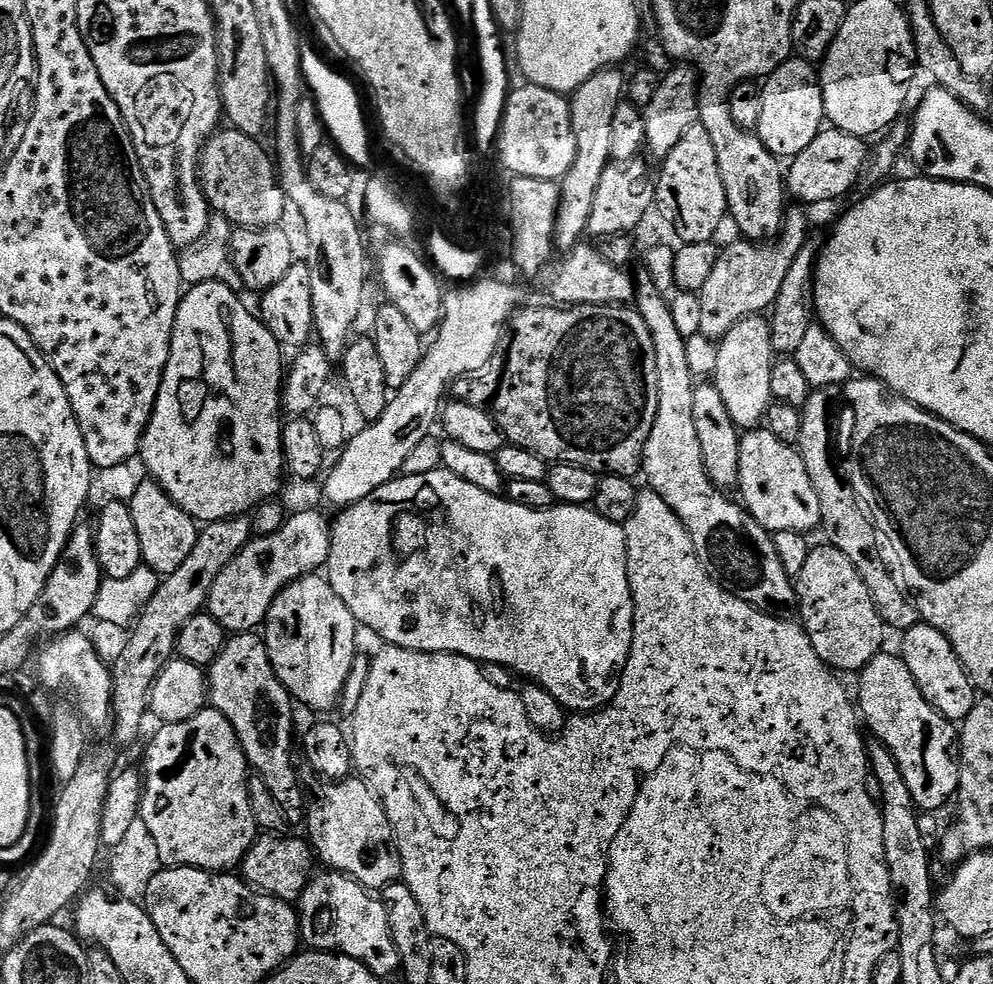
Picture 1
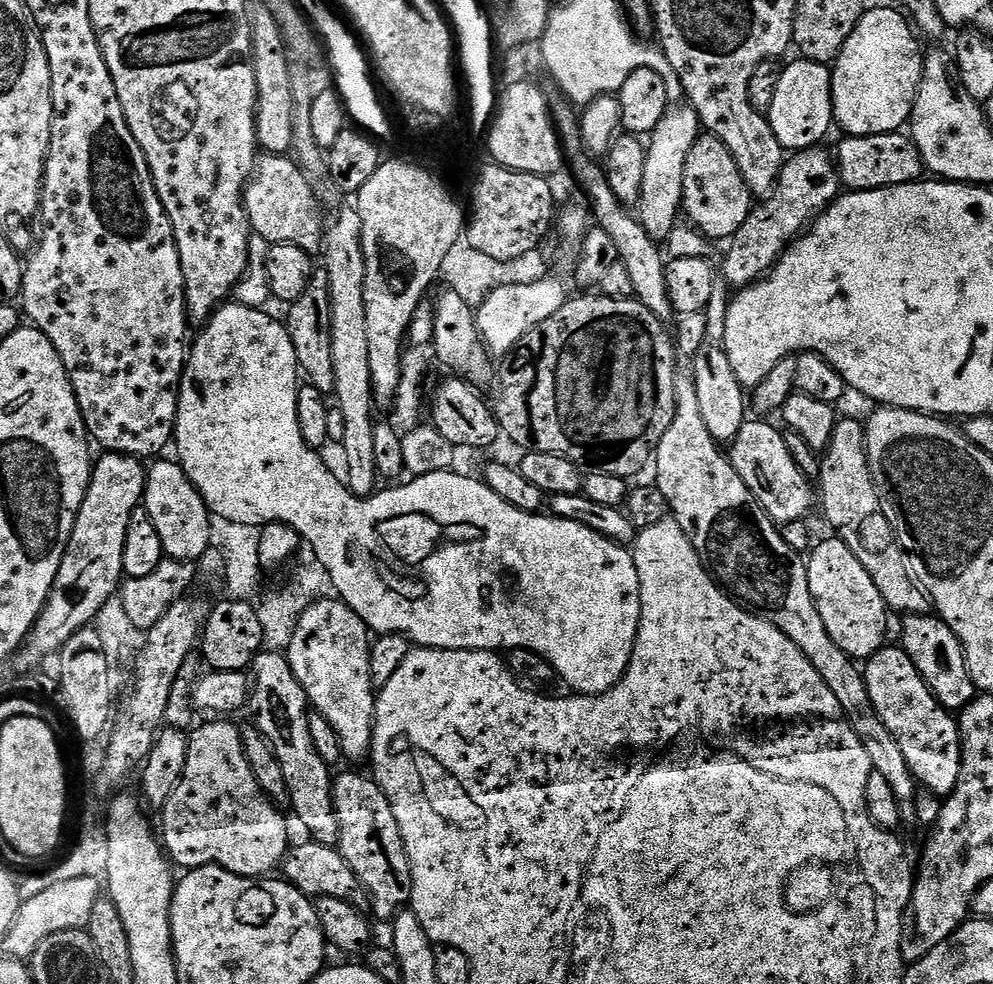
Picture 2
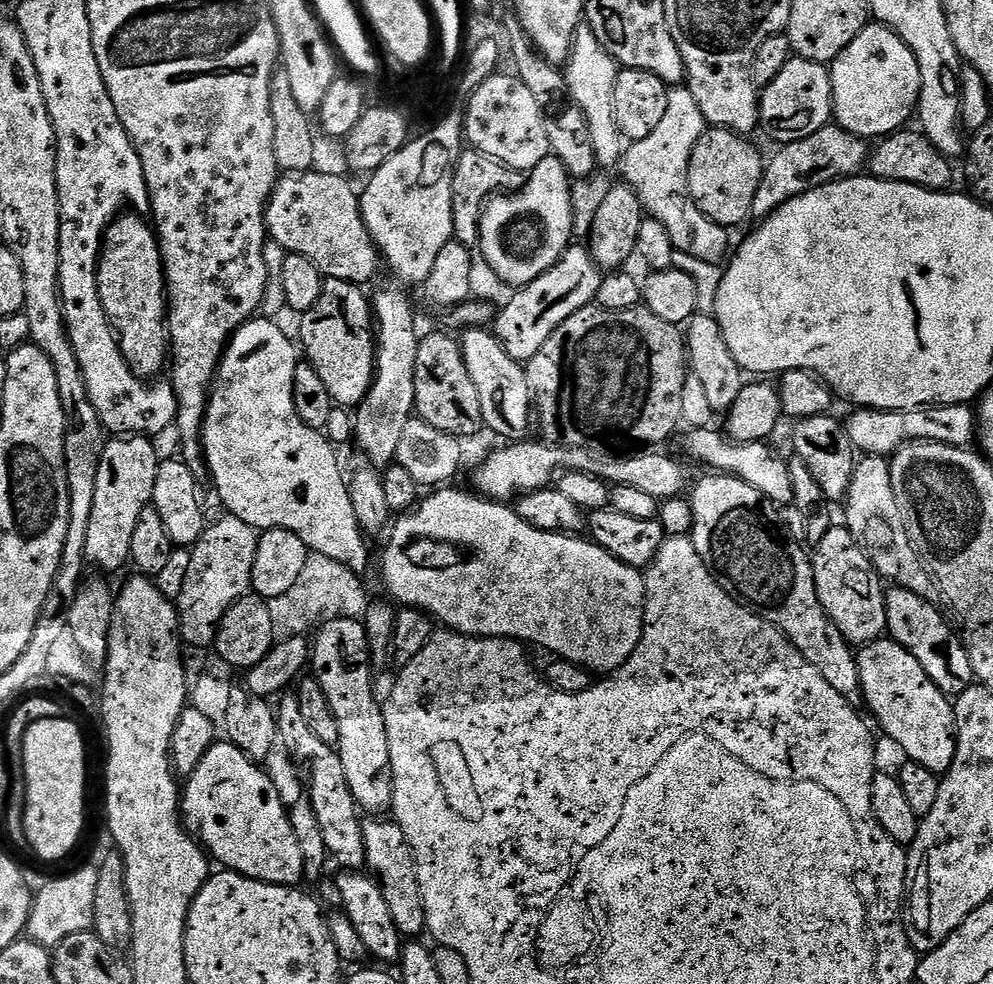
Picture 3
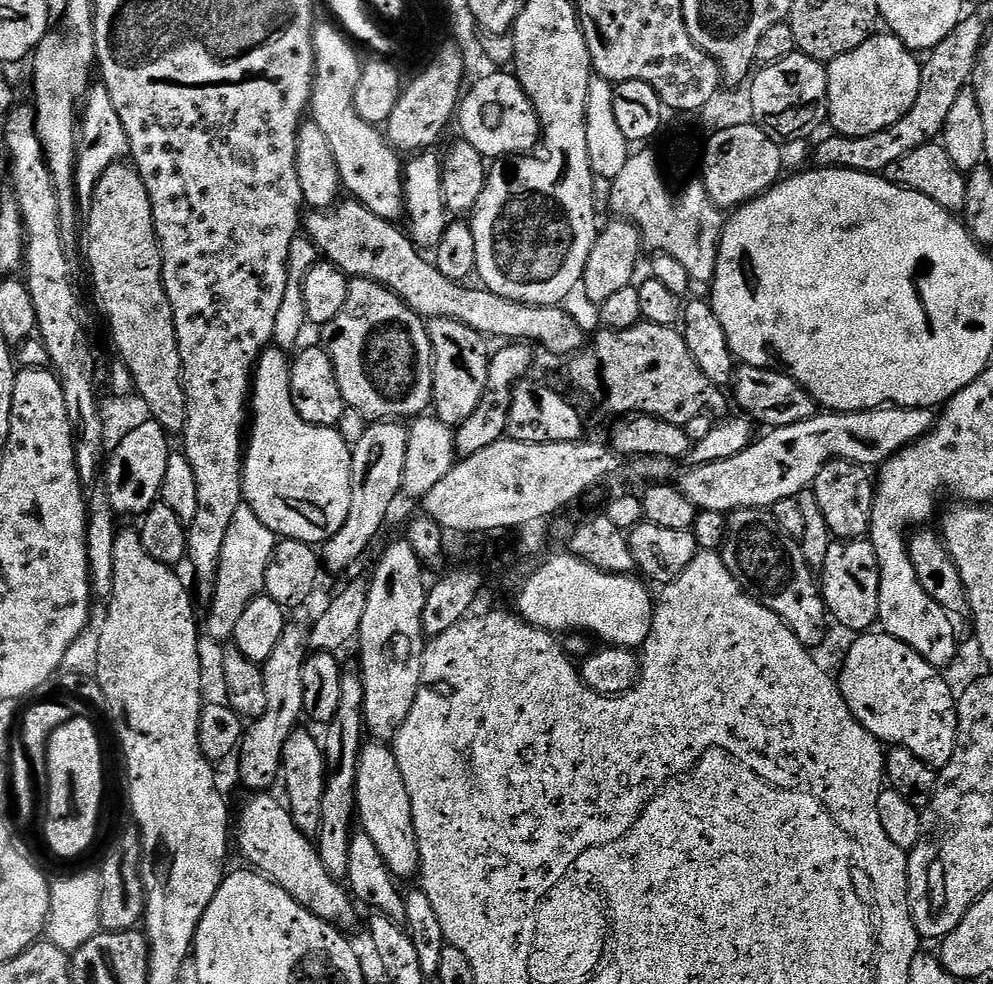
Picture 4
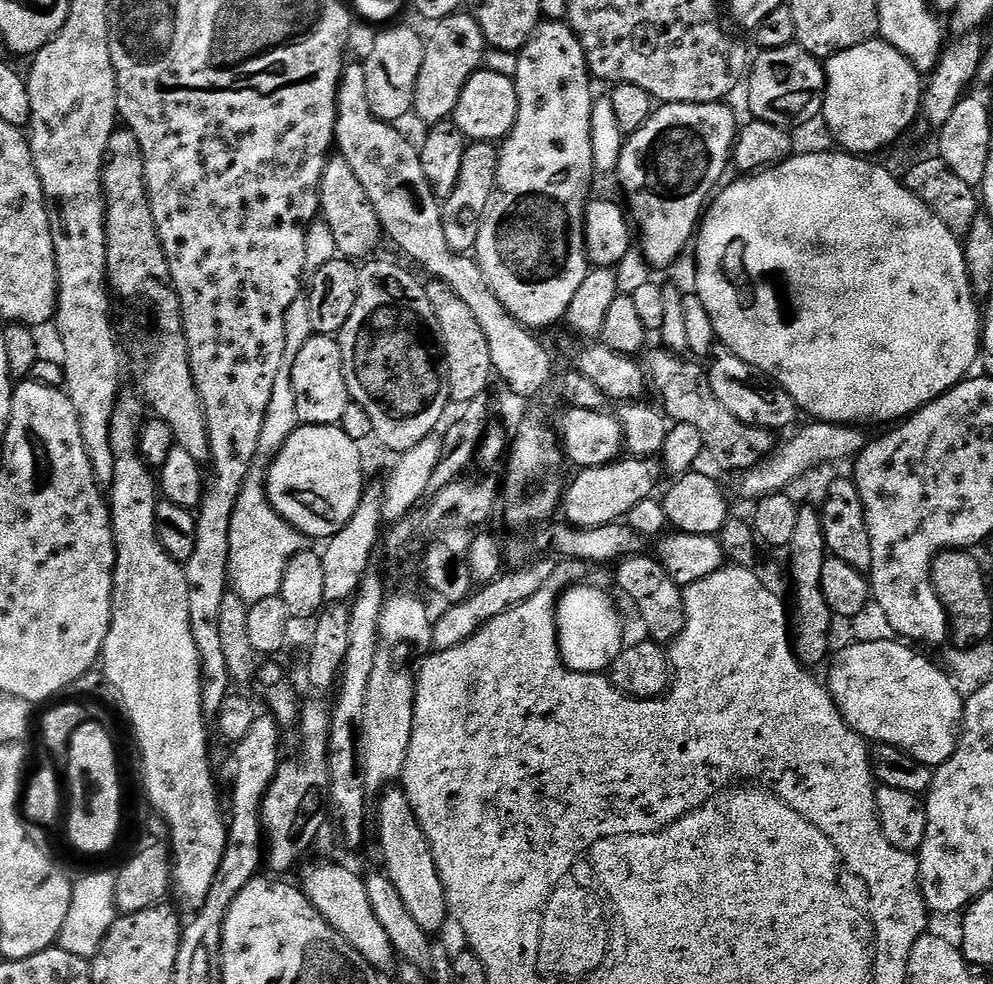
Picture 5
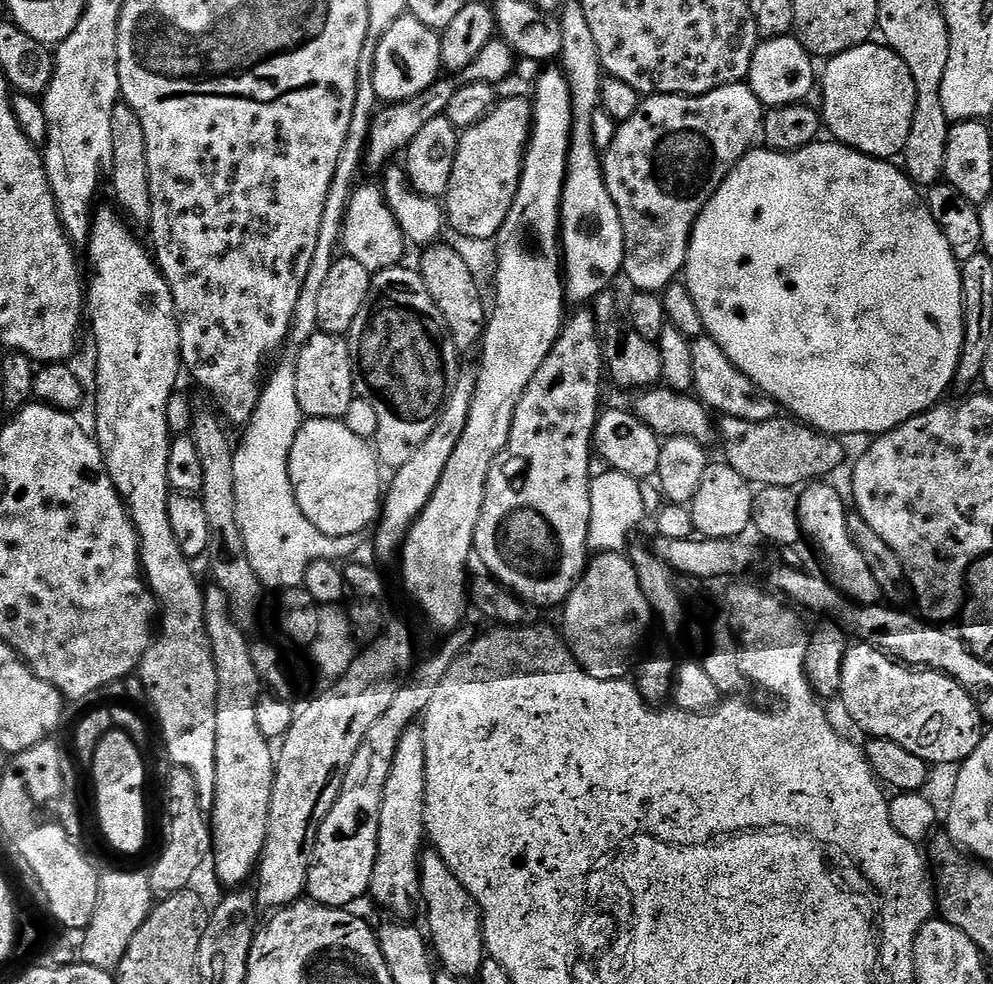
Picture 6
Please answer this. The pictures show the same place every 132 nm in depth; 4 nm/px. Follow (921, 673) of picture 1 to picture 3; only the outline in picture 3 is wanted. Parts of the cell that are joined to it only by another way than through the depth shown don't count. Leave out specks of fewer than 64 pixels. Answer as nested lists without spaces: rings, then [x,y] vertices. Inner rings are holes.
[[[893,587],[888,595],[885,595],[884,605],[886,606],[886,614],[883,616],[886,623],[886,632],[891,639],[907,650],[910,654],[914,654],[918,658],[918,662],[924,665],[928,672],[930,682],[934,682],[943,691],[944,695],[949,698],[961,696],[967,688],[973,683],[974,677],[972,667],[970,666],[970,658],[968,651],[964,648],[963,639],[944,621],[942,613],[936,609],[937,605],[931,600],[924,600],[918,594],[914,594],[905,588]]]

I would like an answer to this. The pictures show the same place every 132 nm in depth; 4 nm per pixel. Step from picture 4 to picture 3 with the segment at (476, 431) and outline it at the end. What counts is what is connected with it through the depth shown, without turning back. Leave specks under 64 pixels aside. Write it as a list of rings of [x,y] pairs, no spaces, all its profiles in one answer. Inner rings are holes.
[[[573,243],[562,254],[562,258],[546,274],[542,274],[526,285],[525,288],[513,291],[512,301],[495,317],[494,331],[500,339],[500,345],[510,354],[510,358],[527,362],[542,350],[550,339],[550,334],[570,318],[570,314],[578,314],[578,310],[589,307],[598,294],[598,286],[602,286],[605,273],[596,264],[591,248],[583,243]]]

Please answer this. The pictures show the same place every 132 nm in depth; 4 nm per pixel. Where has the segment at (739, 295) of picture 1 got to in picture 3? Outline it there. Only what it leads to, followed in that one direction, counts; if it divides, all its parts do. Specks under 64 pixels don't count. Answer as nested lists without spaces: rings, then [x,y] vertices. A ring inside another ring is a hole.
[[[835,122],[822,126],[822,130],[814,130],[810,138],[802,138],[789,144],[781,143],[777,148],[780,149],[772,157],[767,157],[762,182],[758,184],[758,194],[754,194],[752,216],[757,221],[765,220],[771,212],[781,208],[795,196],[806,194],[824,184],[846,180],[849,176],[861,175],[870,160],[869,141],[850,134],[850,130],[841,128]]]

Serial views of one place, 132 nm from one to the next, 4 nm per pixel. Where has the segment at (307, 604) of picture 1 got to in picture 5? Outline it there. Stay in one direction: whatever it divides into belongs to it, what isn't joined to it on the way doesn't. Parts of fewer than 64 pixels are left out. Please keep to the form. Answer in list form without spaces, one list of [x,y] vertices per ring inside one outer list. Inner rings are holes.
[[[403,791],[388,792],[380,800],[380,848],[384,851],[386,875],[395,880],[402,902],[406,902],[406,910],[410,910],[410,918],[418,922],[425,934],[438,931],[447,922],[448,916],[450,920],[448,898],[444,894],[432,847]]]

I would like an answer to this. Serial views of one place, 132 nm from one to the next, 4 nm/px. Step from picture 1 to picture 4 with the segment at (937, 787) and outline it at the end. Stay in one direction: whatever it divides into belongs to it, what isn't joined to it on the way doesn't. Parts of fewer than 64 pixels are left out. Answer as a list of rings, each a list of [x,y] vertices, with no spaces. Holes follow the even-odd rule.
[[[869,630],[853,640],[856,641],[849,646],[836,680],[851,714],[882,744],[908,748],[937,770],[947,766],[956,749],[957,697],[954,692],[952,696],[951,686],[940,677],[941,669],[926,662],[907,639],[889,636],[884,630]]]

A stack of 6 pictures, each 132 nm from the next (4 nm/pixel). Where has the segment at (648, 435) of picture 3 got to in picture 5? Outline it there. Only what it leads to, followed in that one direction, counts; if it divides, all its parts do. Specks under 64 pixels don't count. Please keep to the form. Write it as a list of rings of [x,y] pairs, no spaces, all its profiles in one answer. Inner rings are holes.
[[[656,346],[656,349],[650,352],[647,353],[649,356],[648,364],[646,360],[646,375],[654,392],[656,388],[657,394],[660,395],[659,407],[669,421],[689,424],[694,426],[694,430],[698,430],[698,434],[702,434],[704,452],[716,459],[718,467],[725,468],[728,472],[743,474],[749,468],[755,468],[764,457],[772,455],[773,433],[769,429],[750,426],[734,418],[734,414],[730,414],[730,410],[726,410],[726,406],[722,406],[722,402],[714,398],[707,371],[701,365],[699,368],[695,359],[669,352],[663,346]]]

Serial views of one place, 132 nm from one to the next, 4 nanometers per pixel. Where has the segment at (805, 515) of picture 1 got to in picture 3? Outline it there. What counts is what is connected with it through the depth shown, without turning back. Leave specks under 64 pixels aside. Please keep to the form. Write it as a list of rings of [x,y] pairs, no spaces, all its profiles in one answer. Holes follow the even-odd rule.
[[[715,427],[693,428],[685,431],[684,448],[702,464],[709,464],[709,469],[720,474],[739,476],[754,490],[762,490],[773,504],[777,506],[788,506],[792,504],[792,483],[790,482],[790,470],[788,460],[780,457],[774,449],[768,448],[767,443],[739,444],[734,442],[723,431],[716,432]]]

